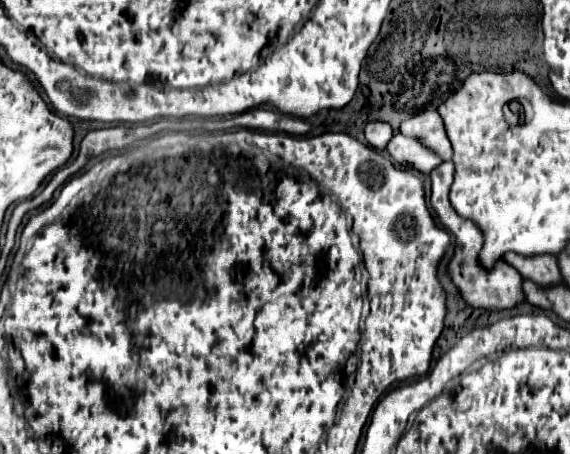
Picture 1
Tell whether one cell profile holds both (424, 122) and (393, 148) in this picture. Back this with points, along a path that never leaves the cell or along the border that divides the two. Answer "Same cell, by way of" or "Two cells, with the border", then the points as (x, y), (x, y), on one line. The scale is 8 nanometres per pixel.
Two cells, with the border (400, 133), (419, 140), (426, 148), (429, 148), (429, 151), (435, 152), (440, 156), (443, 161)

